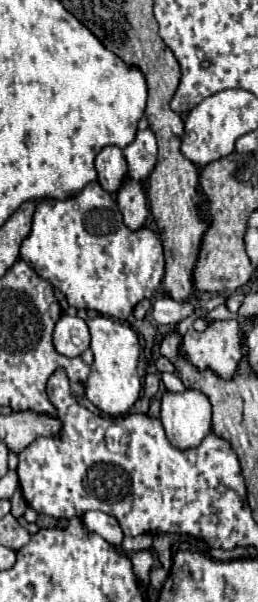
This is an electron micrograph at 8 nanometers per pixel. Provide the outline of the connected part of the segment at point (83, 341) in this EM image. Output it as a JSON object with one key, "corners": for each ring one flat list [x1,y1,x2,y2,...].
{"corners":[[62,315,54,329,54,345,66,357,80,357,90,347,86,321,76,315]]}

